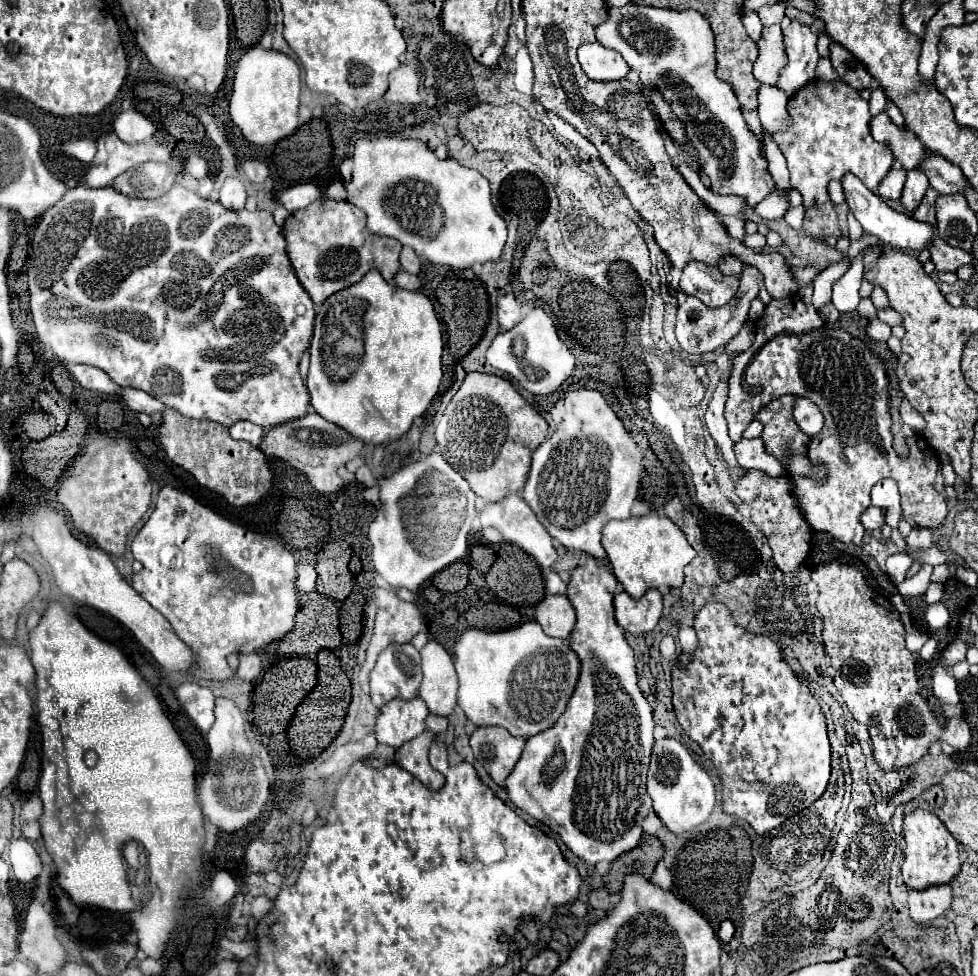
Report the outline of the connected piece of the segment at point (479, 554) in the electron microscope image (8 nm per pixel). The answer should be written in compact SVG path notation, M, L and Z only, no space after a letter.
M476 545L476 547L472 547L472 551L470 551L472 567L474 567L476 571L480 571L480 573L486 573L486 571L492 567L494 559L496 559L496 555L494 555L494 551L492 551L488 545Z

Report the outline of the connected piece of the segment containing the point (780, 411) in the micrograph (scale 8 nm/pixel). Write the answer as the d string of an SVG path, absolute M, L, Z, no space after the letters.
M782 395L756 413L756 419L764 423L762 439L766 451L776 455L778 461L782 461L786 445L792 453L806 453L808 449L810 437L800 433L800 427L796 427L796 421L792 419L792 407L796 399L796 395Z

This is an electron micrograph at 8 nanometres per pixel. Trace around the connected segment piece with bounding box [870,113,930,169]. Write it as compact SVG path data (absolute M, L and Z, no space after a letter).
M880 113L870 119L870 133L876 141L888 145L894 153L894 159L904 169L918 167L924 159L930 157L922 141L916 137L914 131L894 125L886 113Z

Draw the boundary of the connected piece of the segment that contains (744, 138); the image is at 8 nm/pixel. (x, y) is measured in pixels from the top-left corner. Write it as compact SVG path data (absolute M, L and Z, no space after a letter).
M624 5L608 9L608 17L604 23L596 27L596 39L600 45L622 53L624 61L630 69L638 71L642 85L660 87L662 95L670 103L672 111L684 121L690 143L698 151L698 159L702 161L702 181L710 187L710 191L720 195L740 195L748 199L748 205L754 207L758 201L768 197L774 189L772 175L768 173L766 157L760 155L760 141L748 131L748 125L742 117L740 103L732 87L716 77L716 59L714 59L714 35L710 23L698 11L668 11L656 7L640 7L640 5Z

